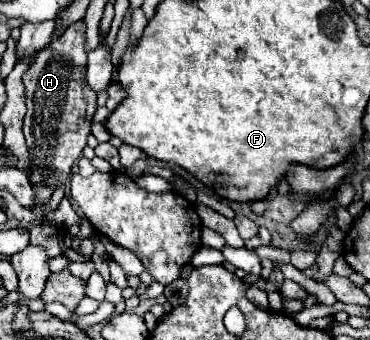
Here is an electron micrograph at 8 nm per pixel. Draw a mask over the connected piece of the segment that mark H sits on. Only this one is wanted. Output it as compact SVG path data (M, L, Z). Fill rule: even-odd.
M81 20L71 24L61 38L53 40L43 52L39 52L23 74L27 104L23 132L33 166L31 182L35 184L55 186L57 182L65 182L91 134L97 96L85 82L85 66L85 22Z

